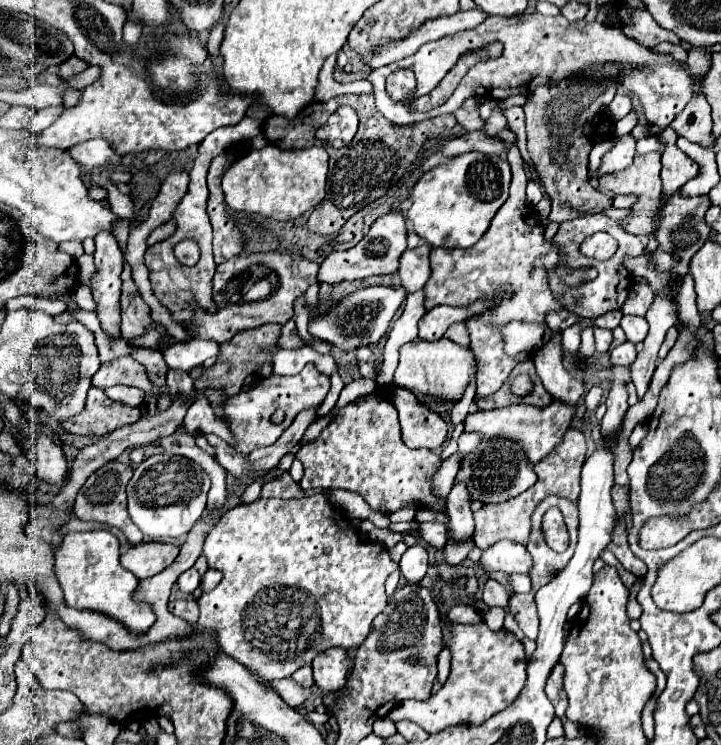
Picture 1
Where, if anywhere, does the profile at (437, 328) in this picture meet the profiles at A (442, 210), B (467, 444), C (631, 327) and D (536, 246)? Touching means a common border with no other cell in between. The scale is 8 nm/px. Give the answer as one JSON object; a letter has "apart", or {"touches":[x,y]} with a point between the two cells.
{"A":"apart","B":"apart","C":"apart","D":{"touches":[465,307]}}

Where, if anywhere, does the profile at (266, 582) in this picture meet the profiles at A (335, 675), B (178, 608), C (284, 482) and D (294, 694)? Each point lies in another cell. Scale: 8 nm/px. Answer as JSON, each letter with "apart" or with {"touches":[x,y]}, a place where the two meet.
{"A":{"touches":[328,648]},"B":{"touches":[198,611]},"C":{"touches":[282,498]},"D":{"touches":[280,678]}}

